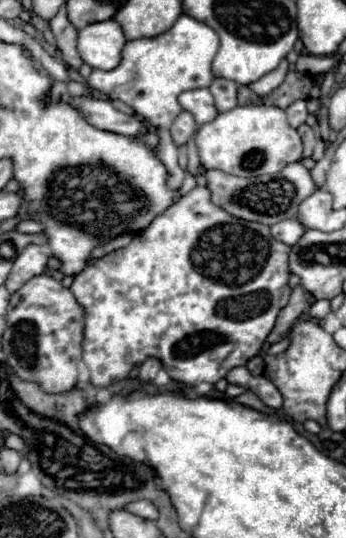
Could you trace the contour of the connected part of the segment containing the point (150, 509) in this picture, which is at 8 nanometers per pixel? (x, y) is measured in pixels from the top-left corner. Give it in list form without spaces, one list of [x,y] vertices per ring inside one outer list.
[[[133,501],[133,503],[127,503],[125,509],[141,519],[151,519],[155,521],[157,519],[157,509],[153,507],[153,503],[145,503],[145,501]]]

